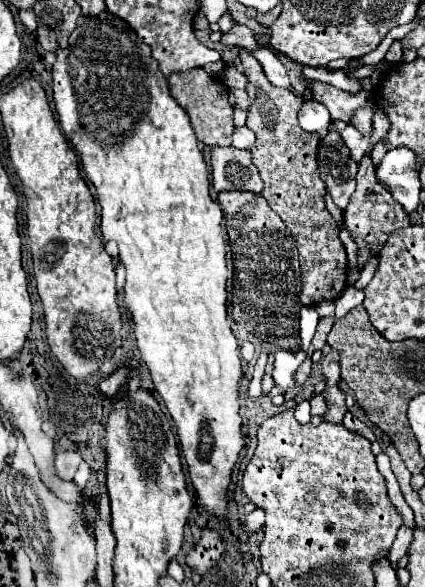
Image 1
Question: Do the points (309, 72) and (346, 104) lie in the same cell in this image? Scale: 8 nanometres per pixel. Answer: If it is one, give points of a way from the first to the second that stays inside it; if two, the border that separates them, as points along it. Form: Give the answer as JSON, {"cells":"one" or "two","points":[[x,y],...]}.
{"cells":"two","points":[[309,83],[311,81],[323,82],[324,84],[335,86],[336,88],[343,90],[344,92],[349,92],[350,94],[357,94]]}

